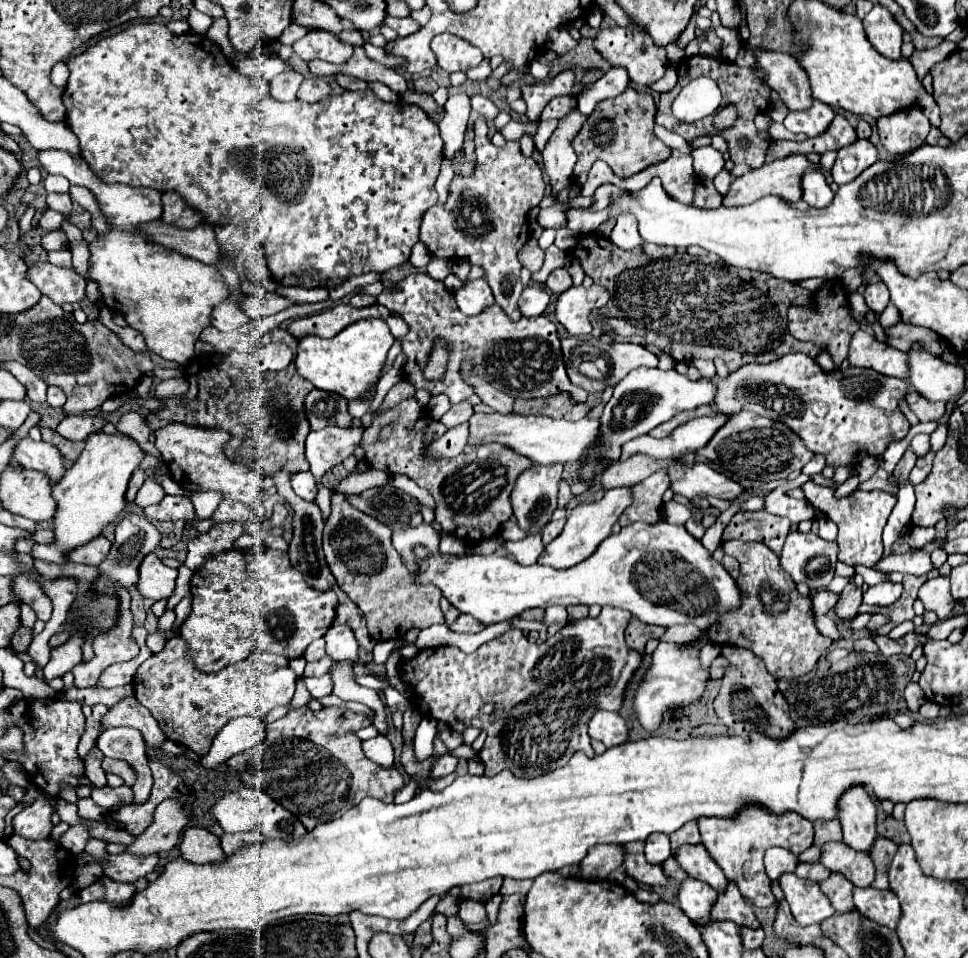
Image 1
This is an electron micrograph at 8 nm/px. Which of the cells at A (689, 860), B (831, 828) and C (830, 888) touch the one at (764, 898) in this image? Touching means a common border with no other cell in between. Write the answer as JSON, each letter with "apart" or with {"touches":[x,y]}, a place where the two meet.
{"A":{"touches":[715,861]},"B":{"touches":[814,832]},"C":"apart"}

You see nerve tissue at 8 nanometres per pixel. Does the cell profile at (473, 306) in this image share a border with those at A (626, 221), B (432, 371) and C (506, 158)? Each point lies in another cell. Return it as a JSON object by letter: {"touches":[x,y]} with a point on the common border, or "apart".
{"A":"apart","B":"apart","C":{"touches":[490,289]}}

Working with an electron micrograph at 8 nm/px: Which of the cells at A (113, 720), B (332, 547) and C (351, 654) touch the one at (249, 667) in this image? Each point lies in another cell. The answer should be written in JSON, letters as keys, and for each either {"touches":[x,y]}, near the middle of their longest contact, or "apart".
{"A":{"touches":[151,715]},"B":"apart","C":"apart"}

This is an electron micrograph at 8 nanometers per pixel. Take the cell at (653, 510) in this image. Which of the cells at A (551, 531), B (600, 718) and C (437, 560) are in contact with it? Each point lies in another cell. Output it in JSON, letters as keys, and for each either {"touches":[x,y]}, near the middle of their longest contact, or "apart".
{"A":"apart","B":"apart","C":{"touches":[641,521]}}

